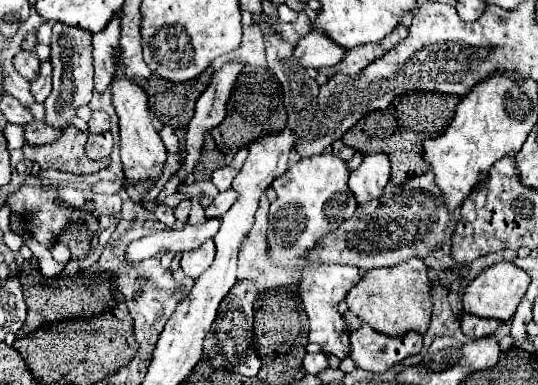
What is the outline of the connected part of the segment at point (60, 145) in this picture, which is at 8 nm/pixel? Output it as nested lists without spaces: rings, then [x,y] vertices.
[[[69,124],[55,142],[45,146],[23,146],[23,154],[25,160],[37,162],[43,170],[55,168],[71,174],[91,174],[107,168],[111,164],[109,158],[95,162],[85,156],[85,142],[87,132],[81,132],[79,128]]]

